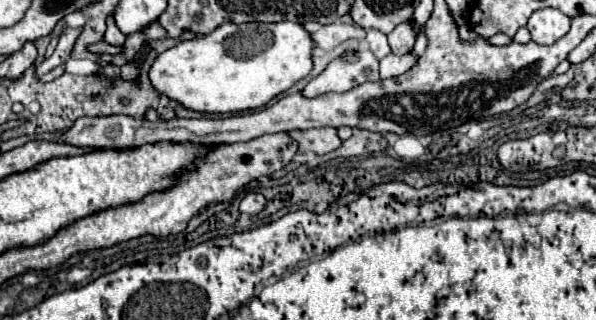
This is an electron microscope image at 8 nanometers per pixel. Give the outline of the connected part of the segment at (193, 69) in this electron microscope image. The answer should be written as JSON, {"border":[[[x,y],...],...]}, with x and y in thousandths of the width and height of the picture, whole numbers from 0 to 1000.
{"border":[[[378,69],[354,106],[307,125],[267,169],[250,219],[250,250],[270,294],[317,344],[351,356],[431,344],[522,225],[525,150],[522,106],[498,69],[401,81]]]}

